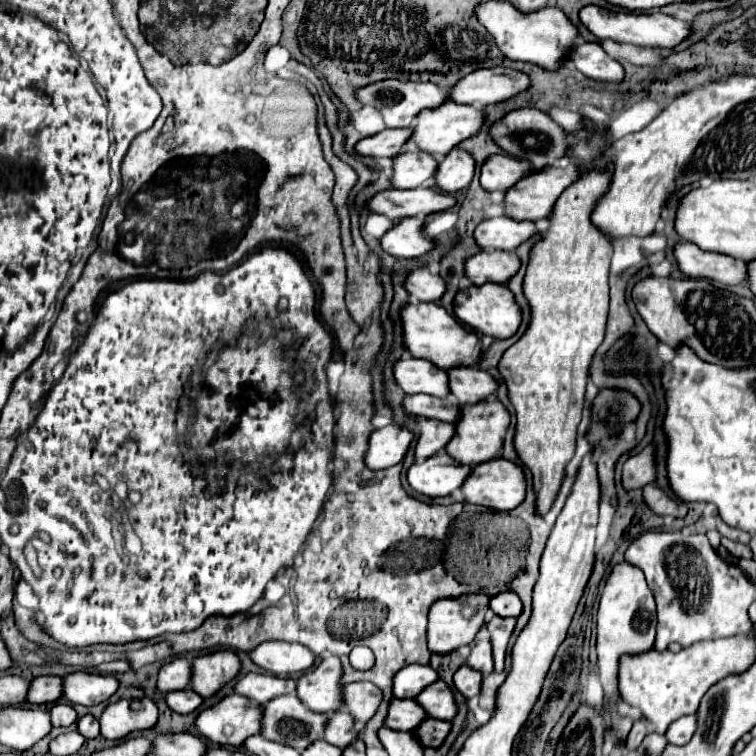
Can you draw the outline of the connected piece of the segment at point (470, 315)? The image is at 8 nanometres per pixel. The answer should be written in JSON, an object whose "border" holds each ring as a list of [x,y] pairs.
{"border":[[[485,283],[481,287],[471,285],[467,289],[461,289],[455,297],[453,307],[455,307],[455,315],[459,321],[463,321],[471,329],[481,331],[483,335],[493,337],[493,339],[511,337],[521,323],[521,311],[513,299],[513,293],[509,291],[509,287],[499,285],[499,283]]]}

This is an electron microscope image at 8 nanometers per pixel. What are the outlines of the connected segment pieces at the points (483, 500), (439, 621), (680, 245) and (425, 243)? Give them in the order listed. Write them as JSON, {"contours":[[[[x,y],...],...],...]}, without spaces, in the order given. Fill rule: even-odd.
{"contours":[[[[495,457],[473,467],[473,473],[461,485],[467,503],[483,505],[495,511],[515,509],[525,497],[525,473],[519,465]]],[[[467,593],[461,597],[437,599],[429,609],[429,625],[427,625],[427,641],[429,649],[435,653],[449,653],[461,645],[469,645],[479,627],[485,623],[485,613],[489,611],[489,595],[483,593]]],[[[677,241],[673,247],[679,271],[693,279],[711,279],[725,285],[737,285],[745,281],[745,261],[733,259],[723,253],[703,251],[689,241]]],[[[407,217],[401,219],[393,229],[389,229],[381,239],[381,249],[393,257],[419,257],[427,253],[433,243],[421,235],[423,231],[423,219]]]]}

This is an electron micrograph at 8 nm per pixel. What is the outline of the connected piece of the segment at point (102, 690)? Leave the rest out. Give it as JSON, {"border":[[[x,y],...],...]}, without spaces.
{"border":[[[77,671],[63,677],[63,697],[79,705],[97,705],[109,699],[117,691],[117,679],[113,675]]]}

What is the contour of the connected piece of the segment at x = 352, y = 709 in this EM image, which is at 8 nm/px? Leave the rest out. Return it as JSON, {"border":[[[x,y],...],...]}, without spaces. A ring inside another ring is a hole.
{"border":[[[349,683],[341,691],[343,707],[351,713],[355,723],[367,723],[381,701],[381,691],[373,683]]]}

